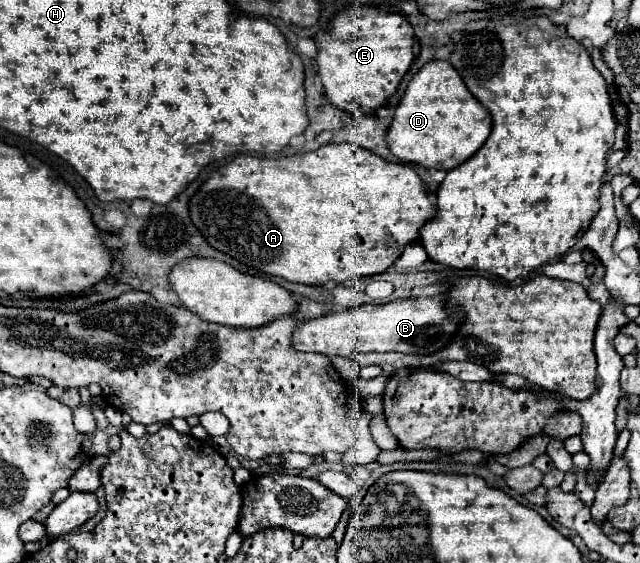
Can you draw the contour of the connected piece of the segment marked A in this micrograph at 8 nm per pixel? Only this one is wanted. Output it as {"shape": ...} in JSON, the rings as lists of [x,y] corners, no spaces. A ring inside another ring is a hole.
{"shape":[[[323,145],[313,153],[301,153],[301,155],[283,157],[283,159],[267,159],[267,157],[261,159],[261,157],[241,153],[241,155],[237,155],[237,161],[223,165],[223,175],[213,173],[191,199],[191,219],[195,219],[195,225],[199,227],[199,231],[203,231],[203,237],[215,249],[235,257],[237,261],[241,261],[261,273],[281,277],[281,279],[293,281],[293,283],[303,283],[303,285],[325,285],[325,283],[341,285],[341,283],[349,283],[353,279],[385,273],[401,257],[401,253],[407,245],[419,241],[419,231],[421,231],[423,223],[427,223],[435,215],[437,215],[437,207],[429,201],[425,183],[421,181],[421,177],[417,175],[417,171],[413,167],[385,161],[383,157],[375,155],[369,149],[363,149],[359,145]]]}

